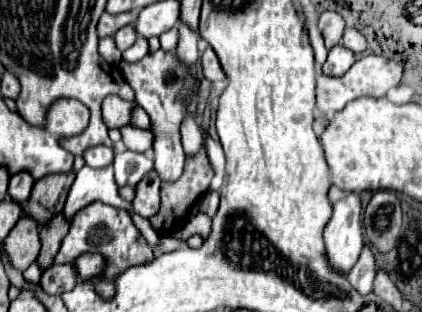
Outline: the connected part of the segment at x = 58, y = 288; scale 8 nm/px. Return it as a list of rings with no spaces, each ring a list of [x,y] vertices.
[[[54,263],[42,273],[42,279],[40,279],[40,287],[48,295],[62,295],[74,289],[74,285],[76,285],[76,271],[72,263],[66,263],[66,265]]]

